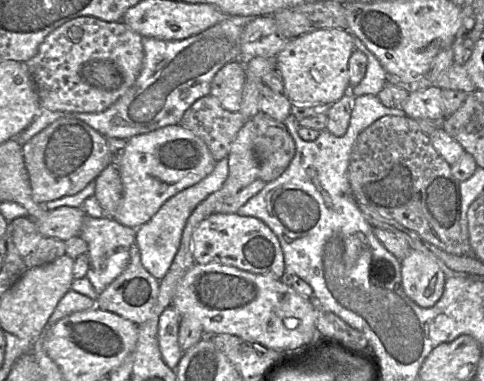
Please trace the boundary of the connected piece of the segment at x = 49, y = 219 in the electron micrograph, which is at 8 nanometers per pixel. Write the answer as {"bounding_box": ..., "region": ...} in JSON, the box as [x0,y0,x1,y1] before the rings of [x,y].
{"bounding_box":[34,206,85,242],"region":[[[62,206],[46,211],[42,218],[34,222],[42,235],[65,242],[79,235],[85,216],[82,208]]]}

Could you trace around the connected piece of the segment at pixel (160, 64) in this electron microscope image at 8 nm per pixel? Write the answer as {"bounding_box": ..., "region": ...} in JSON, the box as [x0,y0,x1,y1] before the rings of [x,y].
{"bounding_box":[13,16,255,145],"region":[[[227,16],[205,31],[181,40],[143,37],[141,71],[134,84],[109,108],[98,113],[41,109],[32,123],[13,139],[24,145],[51,123],[64,117],[81,120],[105,137],[125,140],[179,124],[185,111],[196,100],[210,95],[215,74],[227,63],[241,60],[240,37],[244,25],[252,18],[255,17]]]}

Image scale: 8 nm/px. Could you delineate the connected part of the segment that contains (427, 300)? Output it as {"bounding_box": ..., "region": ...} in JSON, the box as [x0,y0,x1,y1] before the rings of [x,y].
{"bounding_box":[401,250,446,308],"region":[[[410,250],[401,261],[401,274],[406,295],[418,306],[431,308],[442,297],[446,276],[432,257]]]}

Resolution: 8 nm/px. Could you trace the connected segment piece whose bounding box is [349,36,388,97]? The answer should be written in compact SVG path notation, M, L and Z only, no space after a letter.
M354 36L355 49L362 51L368 60L366 75L355 87L351 87L349 92L353 96L378 95L387 84L387 72L379 59L367 48L362 40Z

